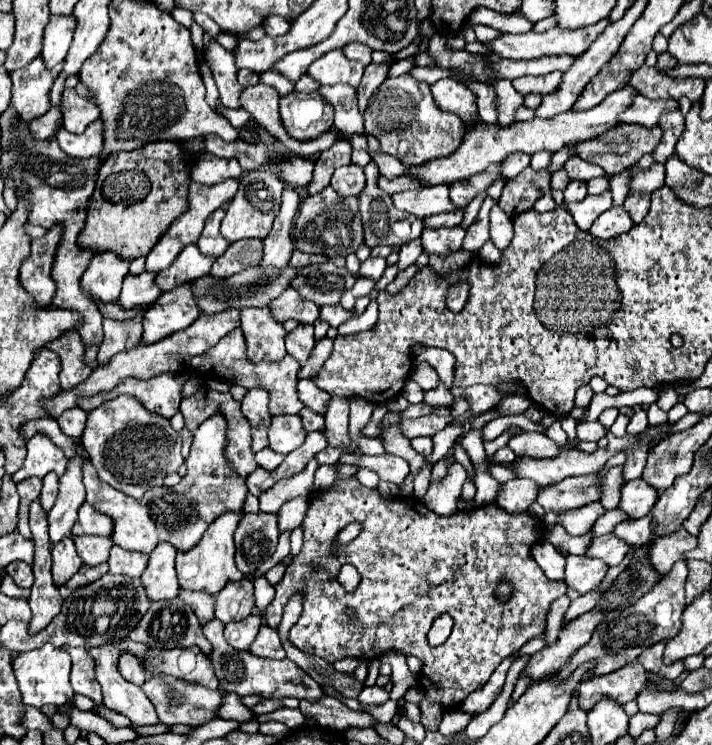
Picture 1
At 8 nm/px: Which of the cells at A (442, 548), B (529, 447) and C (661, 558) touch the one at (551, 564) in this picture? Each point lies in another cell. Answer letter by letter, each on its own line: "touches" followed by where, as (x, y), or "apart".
A: touches (539, 565)
B: apart
C: apart

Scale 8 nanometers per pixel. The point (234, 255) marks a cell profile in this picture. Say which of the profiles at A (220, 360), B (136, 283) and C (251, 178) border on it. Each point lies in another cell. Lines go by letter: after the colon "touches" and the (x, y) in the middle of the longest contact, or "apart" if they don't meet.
A: apart
B: apart
C: touches (247, 238)

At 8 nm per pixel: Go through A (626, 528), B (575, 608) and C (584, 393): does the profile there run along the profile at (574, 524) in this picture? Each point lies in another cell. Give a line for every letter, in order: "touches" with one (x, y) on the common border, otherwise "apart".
A: apart
B: apart
C: apart

